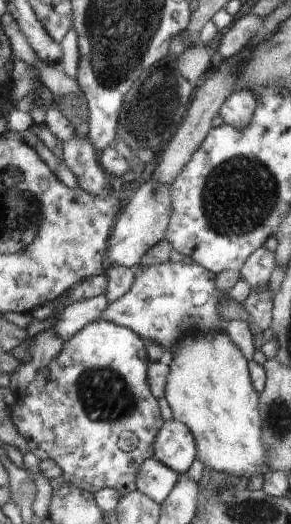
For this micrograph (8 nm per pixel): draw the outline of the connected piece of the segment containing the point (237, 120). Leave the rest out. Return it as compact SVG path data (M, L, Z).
M241 86L225 101L220 115L226 123L244 129L253 122L257 109L256 94Z

